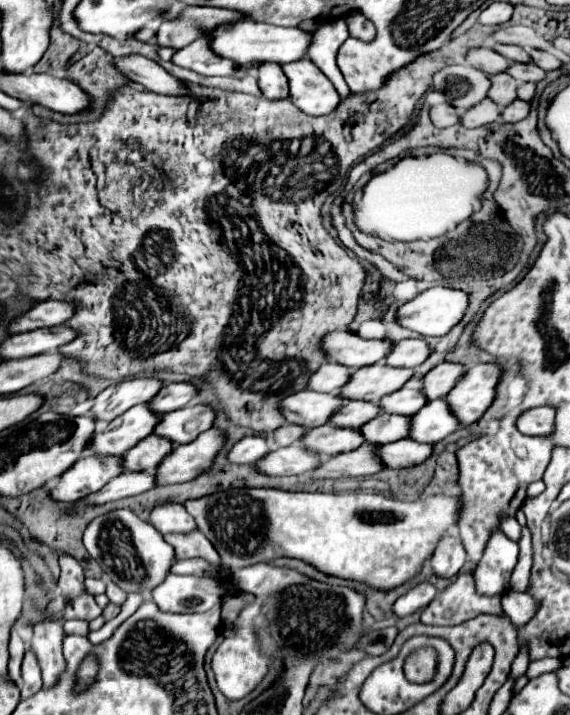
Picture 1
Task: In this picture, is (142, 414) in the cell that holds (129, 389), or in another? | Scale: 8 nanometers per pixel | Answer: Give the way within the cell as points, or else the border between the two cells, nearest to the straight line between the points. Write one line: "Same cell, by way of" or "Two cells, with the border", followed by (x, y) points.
Two cells, with the border (105, 424), (111, 422), (115, 417), (122, 415), (125, 411), (132, 409), (135, 405), (150, 402)

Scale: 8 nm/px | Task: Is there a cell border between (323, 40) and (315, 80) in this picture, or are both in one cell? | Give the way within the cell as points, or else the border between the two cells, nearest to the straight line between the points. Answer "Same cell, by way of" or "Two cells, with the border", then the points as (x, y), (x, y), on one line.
Two cells, with the border (307, 57), (329, 78), (329, 81), (333, 83), (342, 100)

